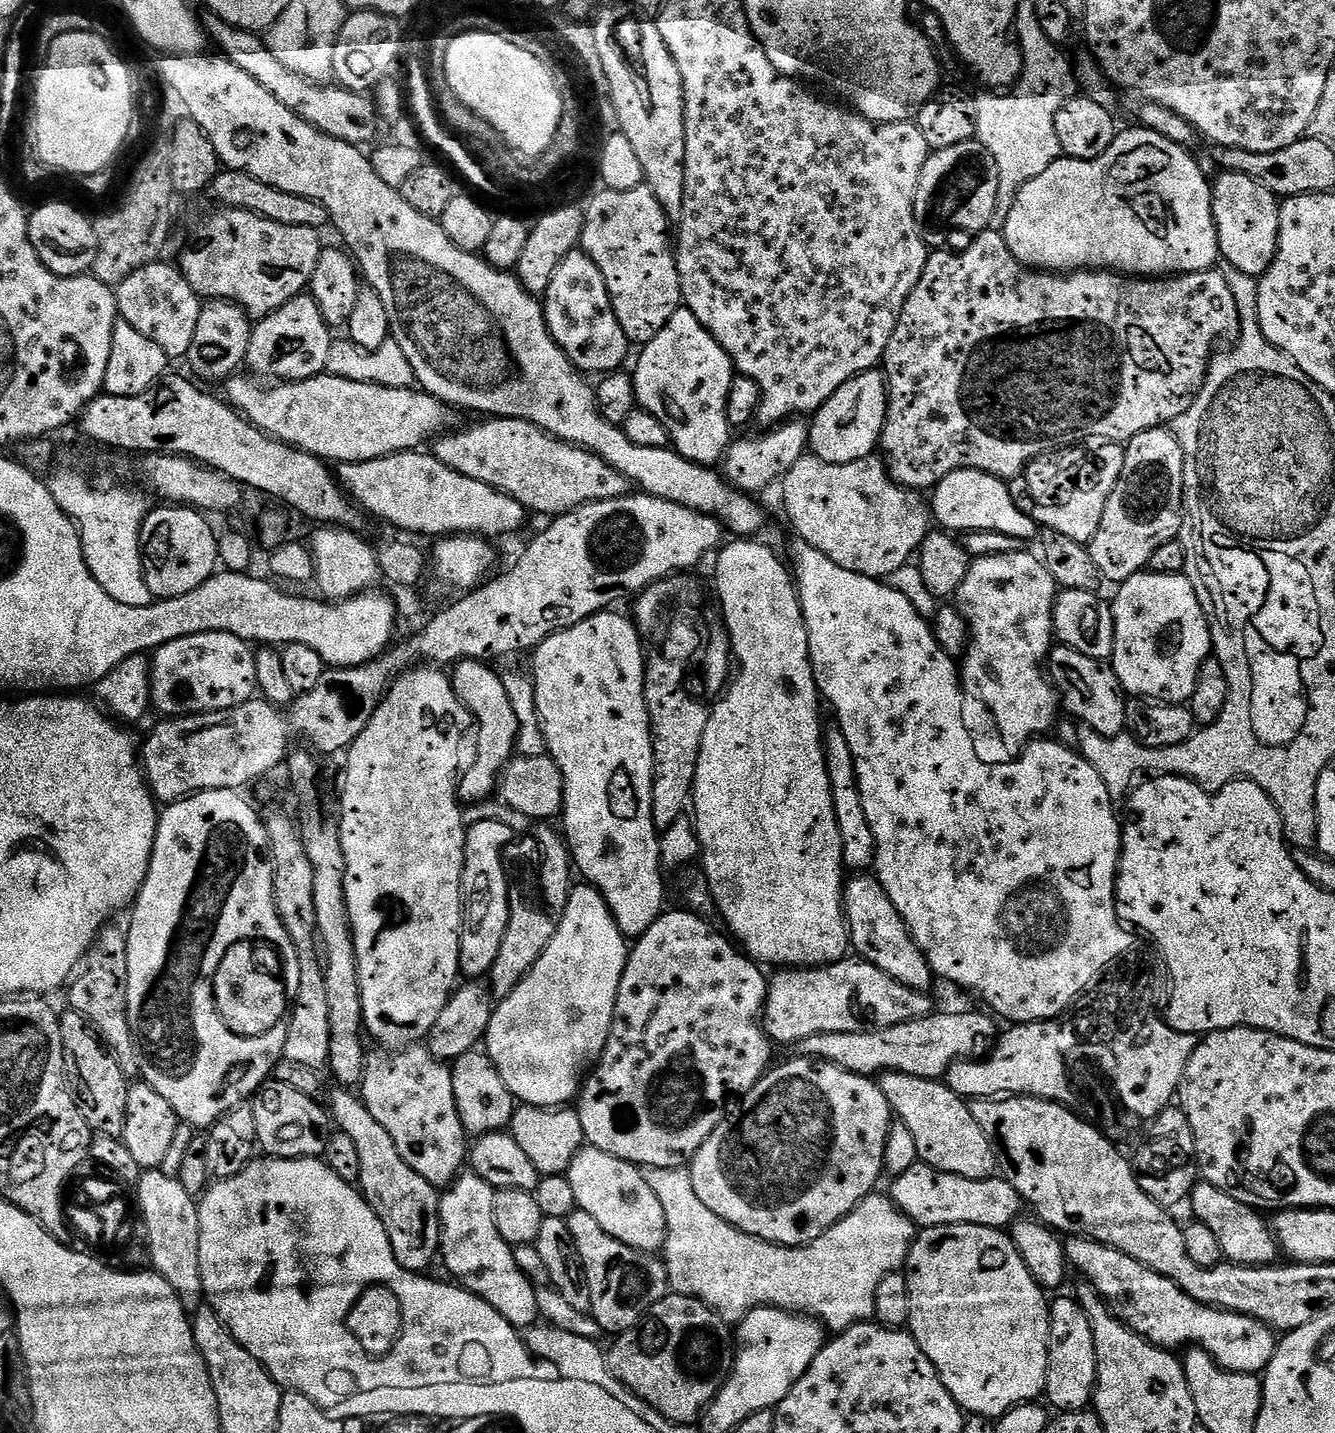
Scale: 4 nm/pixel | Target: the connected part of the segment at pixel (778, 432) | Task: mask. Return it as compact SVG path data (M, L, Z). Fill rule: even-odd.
M792 418L764 430L761 436L744 436L733 439L722 459L722 475L734 488L749 494L757 494L763 488L779 481L808 448L808 424L803 419Z

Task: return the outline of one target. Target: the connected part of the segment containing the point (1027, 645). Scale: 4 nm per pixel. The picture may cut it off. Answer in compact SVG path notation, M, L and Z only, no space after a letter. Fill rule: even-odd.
M1027 550L978 556L969 563L966 578L954 597L954 607L968 624L968 647L959 665L960 679L966 690L988 703L1004 728L1002 738L995 744L982 746L982 754L1008 760L1008 756L1019 756L1033 740L1053 731L1058 719L1058 693L1046 679L1044 667L1054 647L1052 610L1057 591L1043 559L1039 555L1031 556Z

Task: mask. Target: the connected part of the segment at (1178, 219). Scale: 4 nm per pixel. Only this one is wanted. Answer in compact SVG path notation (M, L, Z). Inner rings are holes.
M1133 126L1121 131L1114 138L1112 145L1093 160L1069 160L1061 158L1053 162L1050 170L1038 174L1034 182L1026 182L1022 190L1014 198L1014 206L1010 206L1010 214L1004 223L1003 238L1006 246L1014 254L1019 264L1029 270L1039 270L1049 274L1071 274L1081 270L1111 270L1117 274L1127 274L1133 278L1167 278L1185 272L1207 272L1217 267L1216 260L1221 259L1218 246L1216 223L1212 213L1212 185L1209 177L1199 169L1197 159L1188 154L1189 149L1183 144L1175 144L1162 134L1149 128Z

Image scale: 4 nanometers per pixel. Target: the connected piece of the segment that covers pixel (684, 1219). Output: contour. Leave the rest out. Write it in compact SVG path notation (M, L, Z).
M687 1167L645 1168L643 1174L646 1186L658 1194L658 1202L662 1202L662 1210L666 1214L666 1242L662 1259L668 1266L669 1289L675 1295L693 1296L695 1300L700 1300L707 1308L713 1308L730 1326L739 1325L745 1314L755 1308L784 1308L787 1312L811 1316L836 1334L871 1321L874 1317L874 1294L878 1294L882 1278L905 1267L908 1251L918 1235L916 1225L906 1218L906 1214L902 1214L891 1195L873 1194L837 1224L830 1226L822 1238L803 1244L801 1248L782 1248L779 1244L754 1238L718 1218L714 1210L706 1210L698 1194L694 1194L694 1182Z

